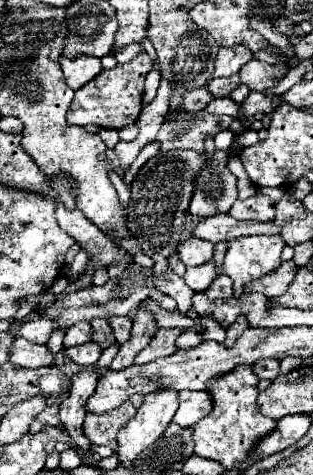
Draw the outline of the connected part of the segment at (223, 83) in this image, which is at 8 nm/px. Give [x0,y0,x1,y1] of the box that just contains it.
[208,74,240,98]

